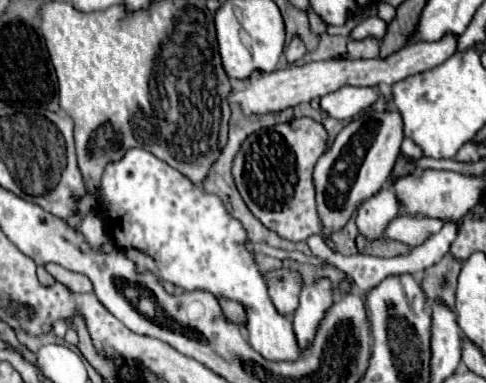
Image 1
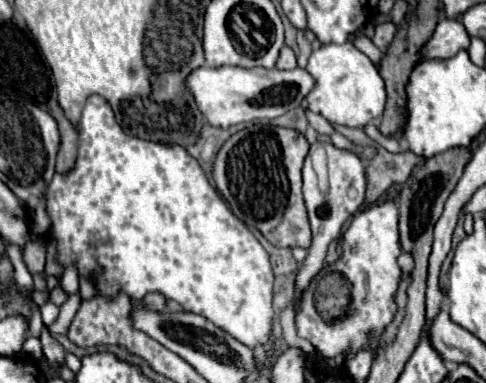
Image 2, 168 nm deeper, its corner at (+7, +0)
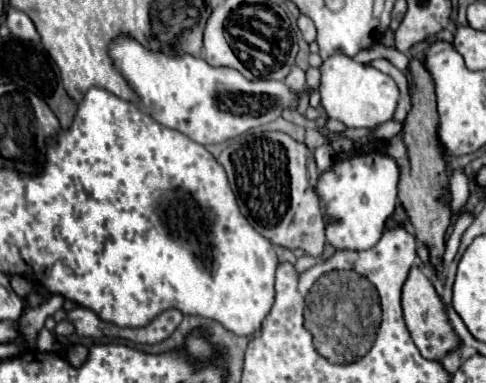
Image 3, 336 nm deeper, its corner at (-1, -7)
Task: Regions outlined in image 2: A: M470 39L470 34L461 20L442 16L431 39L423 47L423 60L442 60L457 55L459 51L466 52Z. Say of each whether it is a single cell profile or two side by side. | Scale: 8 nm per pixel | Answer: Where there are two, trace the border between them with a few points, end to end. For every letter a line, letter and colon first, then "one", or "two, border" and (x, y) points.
A: one

